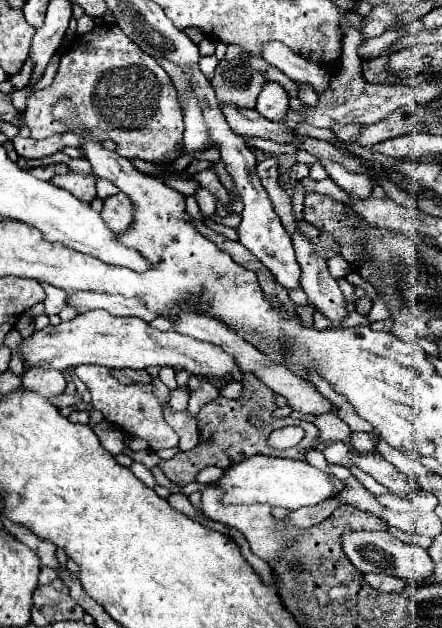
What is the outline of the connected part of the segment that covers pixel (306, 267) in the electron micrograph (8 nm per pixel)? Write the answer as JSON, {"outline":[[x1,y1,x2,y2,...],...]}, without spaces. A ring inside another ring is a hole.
{"outline":[[299,230,293,236,293,246,297,262,301,264,301,288,305,290,309,302,315,304,315,308,321,310,327,318,331,318,333,328,341,328,341,320,347,316,345,298,339,284,329,274,327,262,313,254,313,244,303,238]]}

